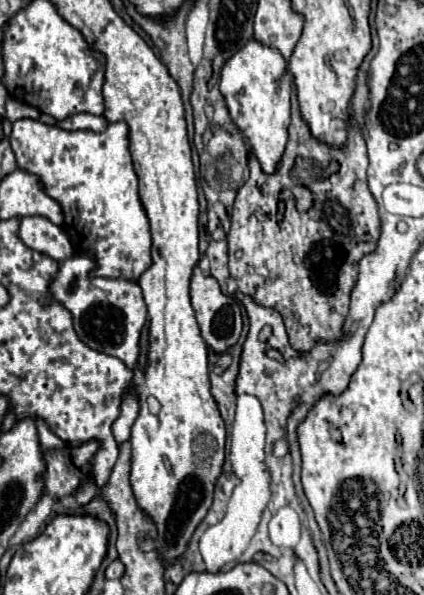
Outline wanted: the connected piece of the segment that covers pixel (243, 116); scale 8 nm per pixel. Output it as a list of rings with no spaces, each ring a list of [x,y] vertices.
[[[249,40],[235,56],[231,56],[221,72],[221,94],[225,98],[229,116],[237,130],[247,138],[251,154],[259,160],[265,174],[275,174],[287,144],[289,128],[289,94],[291,80],[287,62],[275,48],[267,48],[257,40]]]

